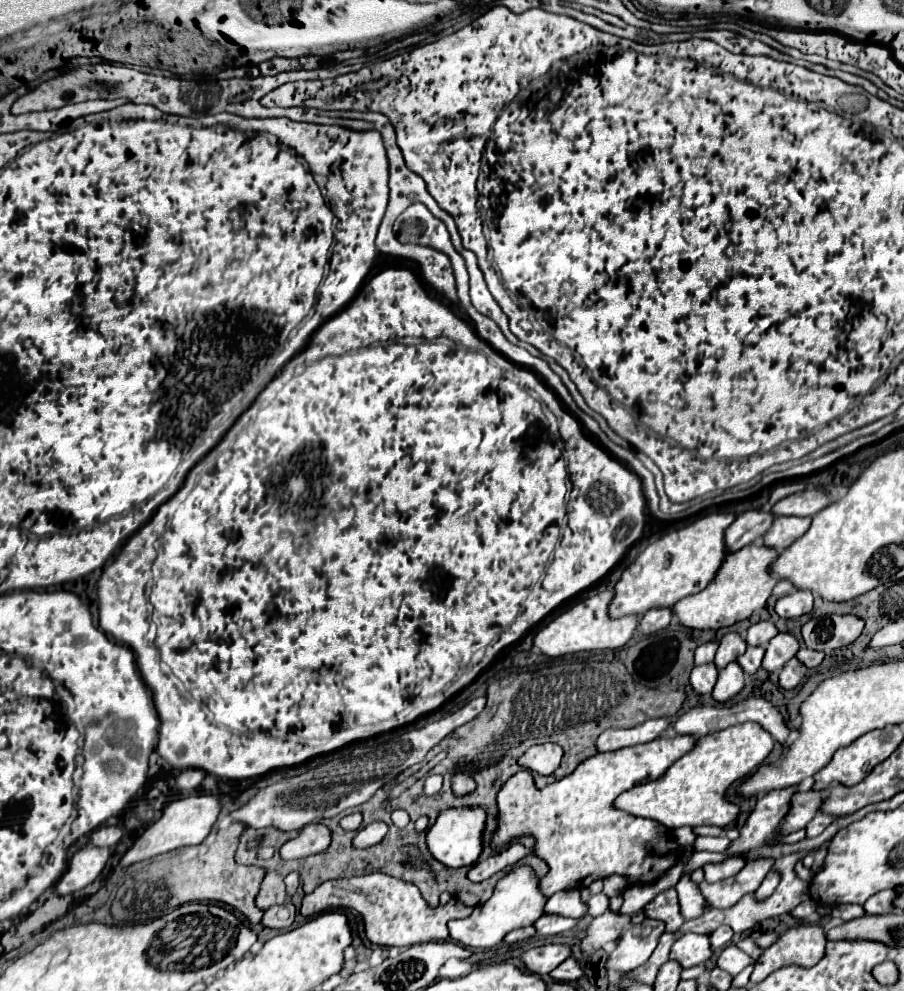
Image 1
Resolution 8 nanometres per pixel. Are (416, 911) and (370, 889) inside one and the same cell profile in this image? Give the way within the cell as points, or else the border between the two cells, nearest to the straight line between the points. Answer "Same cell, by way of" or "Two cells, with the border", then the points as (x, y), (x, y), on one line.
Same cell, by way of (397, 904)

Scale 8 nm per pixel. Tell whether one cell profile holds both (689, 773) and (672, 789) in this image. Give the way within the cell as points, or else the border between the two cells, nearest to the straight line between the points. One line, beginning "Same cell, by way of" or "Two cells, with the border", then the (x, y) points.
Same cell, by way of (677, 778)

